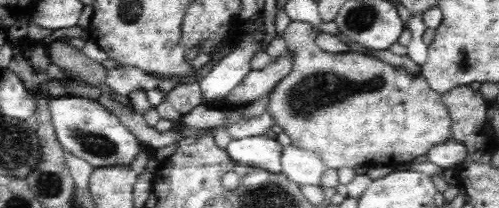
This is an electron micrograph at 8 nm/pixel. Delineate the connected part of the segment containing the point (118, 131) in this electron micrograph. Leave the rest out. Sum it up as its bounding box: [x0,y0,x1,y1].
[49,95,143,169]

